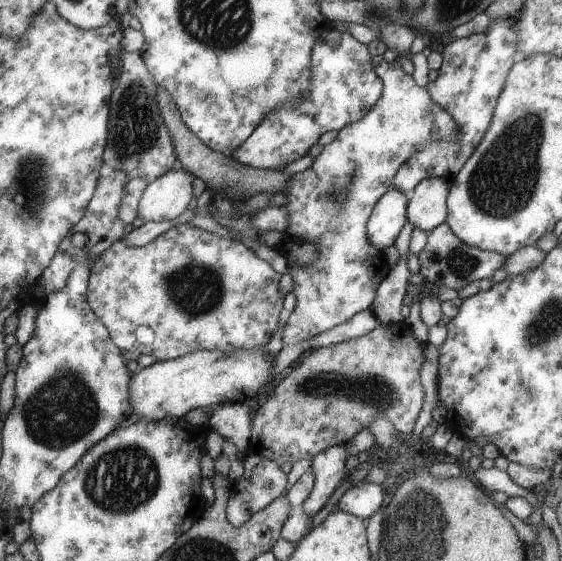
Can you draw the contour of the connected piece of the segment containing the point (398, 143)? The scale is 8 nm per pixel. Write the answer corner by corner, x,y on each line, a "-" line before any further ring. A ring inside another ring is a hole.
373,56
372,66
384,85
378,102
366,111
360,120
340,128
337,138
324,147
313,165
301,173
294,174
286,193
281,193
288,197
288,203
285,205
290,221
287,235
302,240
317,240
320,243
320,255
308,268
293,268
287,264
294,281
292,292
296,297
296,306
293,312
287,315
281,333
282,343
287,345
307,341
327,329
344,324
357,313
372,307
378,285
391,270
383,267
382,251
379,251
368,237
367,225
375,211
373,207
376,207
381,197
393,187
396,173
414,153
437,140
458,141
460,131
454,117
432,100
428,90
417,85
413,79
406,78
397,59
388,63
382,56

